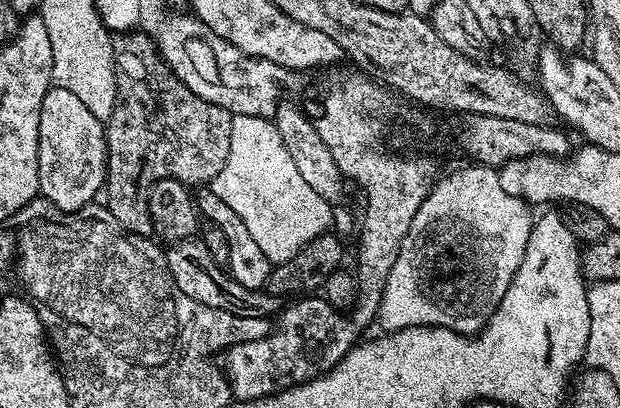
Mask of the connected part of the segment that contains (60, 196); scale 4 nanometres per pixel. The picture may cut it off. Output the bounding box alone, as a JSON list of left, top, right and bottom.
[39,87,108,212]

